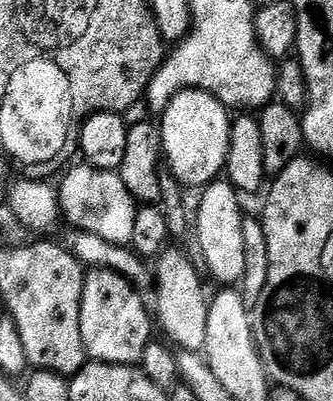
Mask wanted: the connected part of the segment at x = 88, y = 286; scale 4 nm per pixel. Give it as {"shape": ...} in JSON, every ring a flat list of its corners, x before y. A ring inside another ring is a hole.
{"shape":[[91,268,86,271,85,277,83,279,83,295,81,296,81,340,85,344,87,349,88,359,94,360,96,362,108,362,110,366,135,366,136,364,142,363,143,353,148,344,153,340,153,334,151,334,151,324,153,328,153,318,149,313,149,306,143,303,144,295,140,293,136,286,134,286,131,281,125,276,121,276,117,272,112,270,101,270,98,268]]}

